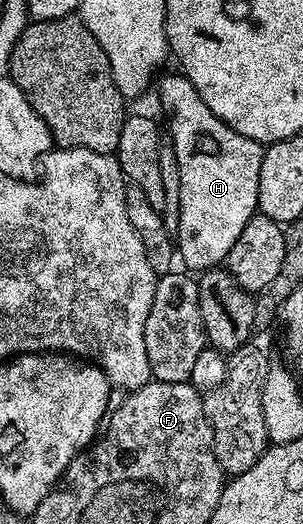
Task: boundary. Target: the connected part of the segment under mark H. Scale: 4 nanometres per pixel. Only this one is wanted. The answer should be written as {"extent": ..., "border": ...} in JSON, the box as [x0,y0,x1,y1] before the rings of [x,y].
{"extent":[157,72,265,271],"border":[[[182,72],[165,74],[157,82],[159,106],[163,109],[164,116],[171,118],[167,126],[165,122],[165,130],[175,142],[177,164],[181,168],[181,216],[177,235],[177,258],[180,263],[183,261],[188,266],[184,266],[188,271],[213,270],[226,263],[233,244],[237,244],[237,236],[241,236],[245,224],[249,224],[249,220],[258,211],[259,177],[265,146],[264,143],[249,140],[249,136],[241,136],[241,132],[233,132],[233,128],[229,128],[229,124],[220,120],[211,111],[209,104],[201,100],[201,92],[193,88],[191,81]]]}

